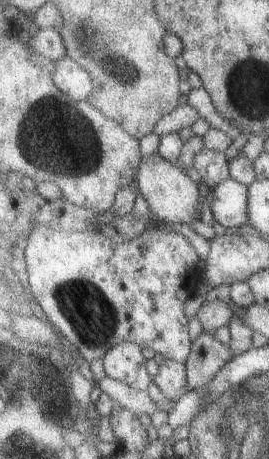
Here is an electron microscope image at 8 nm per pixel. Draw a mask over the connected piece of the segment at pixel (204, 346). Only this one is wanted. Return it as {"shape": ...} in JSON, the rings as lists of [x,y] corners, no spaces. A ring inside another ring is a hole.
{"shape":[[[210,332],[198,335],[185,363],[188,391],[210,384],[234,356],[231,345],[216,340]]]}

